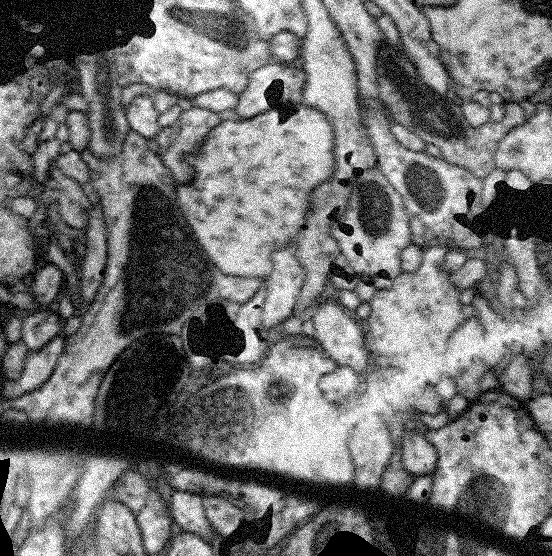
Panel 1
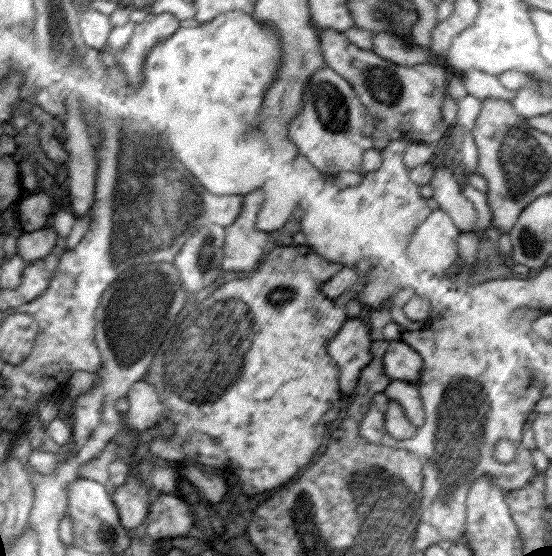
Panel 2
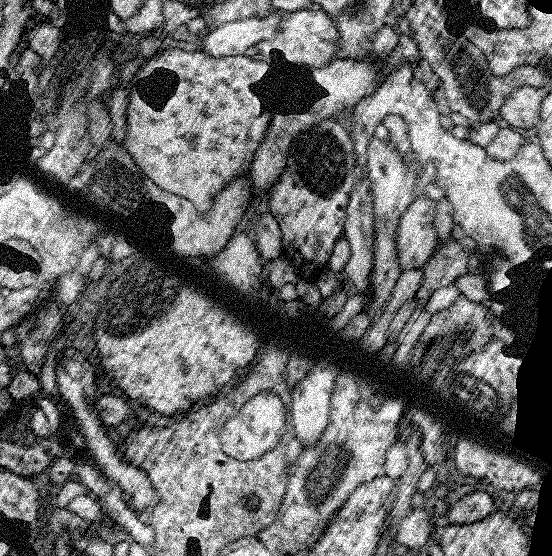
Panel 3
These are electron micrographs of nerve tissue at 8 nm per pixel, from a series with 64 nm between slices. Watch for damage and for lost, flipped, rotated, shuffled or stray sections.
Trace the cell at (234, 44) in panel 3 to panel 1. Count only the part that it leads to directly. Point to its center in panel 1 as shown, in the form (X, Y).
(194, 125)

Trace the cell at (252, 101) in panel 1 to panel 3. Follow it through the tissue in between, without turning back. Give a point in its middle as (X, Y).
(311, 38)

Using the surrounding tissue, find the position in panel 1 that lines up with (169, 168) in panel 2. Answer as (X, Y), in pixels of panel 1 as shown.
(182, 242)

